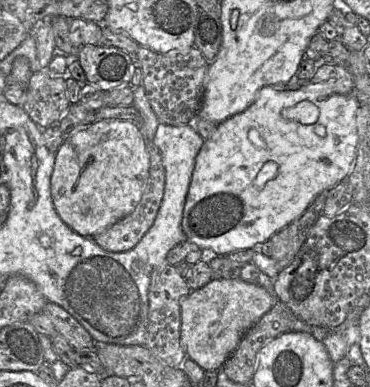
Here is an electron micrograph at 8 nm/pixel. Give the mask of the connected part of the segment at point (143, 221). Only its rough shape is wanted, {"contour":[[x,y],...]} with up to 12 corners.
{"contour":[[148,142],[149,177],[129,215],[92,237],[106,251],[137,245],[155,221],[164,195],[160,150]]}

